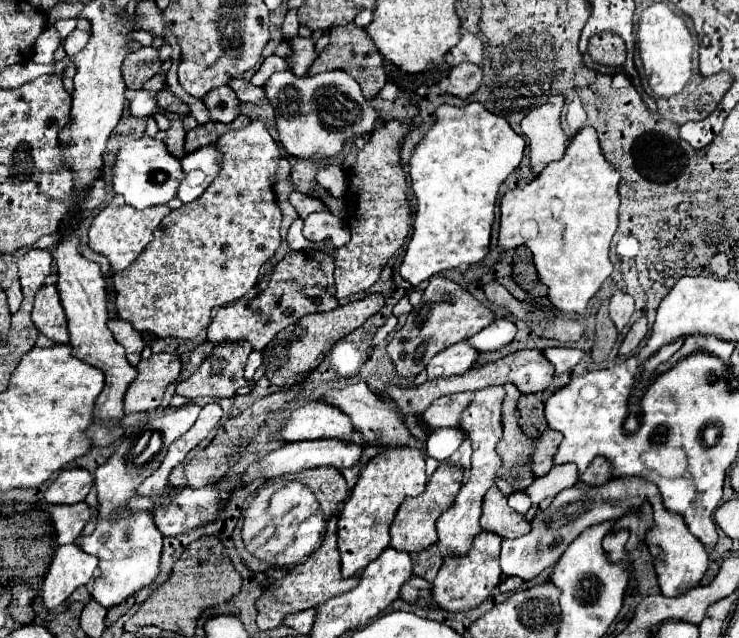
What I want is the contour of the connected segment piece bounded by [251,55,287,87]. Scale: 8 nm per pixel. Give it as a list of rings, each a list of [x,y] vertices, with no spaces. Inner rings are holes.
[[[271,55],[271,57],[263,59],[263,63],[261,63],[259,71],[251,77],[251,83],[253,83],[253,85],[263,87],[263,85],[265,85],[265,81],[267,81],[275,71],[285,71],[285,69],[287,69],[287,61],[285,61],[285,59],[281,59],[281,57],[277,57],[277,55]]]

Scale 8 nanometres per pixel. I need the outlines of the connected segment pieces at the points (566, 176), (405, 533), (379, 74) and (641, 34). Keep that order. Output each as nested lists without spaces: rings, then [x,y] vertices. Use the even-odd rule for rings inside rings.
[[[583,127],[573,141],[569,143],[565,157],[553,161],[537,175],[527,187],[507,191],[501,199],[501,229],[499,245],[503,249],[526,245],[533,251],[533,261],[539,273],[539,279],[549,287],[551,303],[563,313],[581,313],[585,311],[589,299],[599,291],[601,283],[613,273],[609,261],[609,243],[617,231],[617,209],[619,209],[619,185],[621,173],[609,165],[603,157],[597,131]]]
[[[439,465],[437,471],[433,473],[433,477],[427,481],[427,487],[423,491],[423,495],[419,497],[407,497],[405,503],[401,503],[395,521],[391,525],[391,547],[397,551],[407,551],[407,553],[419,553],[423,549],[427,549],[429,545],[433,545],[437,541],[437,531],[435,531],[435,521],[439,519],[439,515],[443,511],[447,511],[459,489],[461,489],[461,479],[463,479],[463,469],[457,465]]]
[[[347,23],[343,27],[329,29],[329,37],[331,37],[331,43],[315,59],[315,63],[309,67],[307,75],[317,75],[317,73],[325,73],[325,71],[335,71],[335,69],[345,71],[361,85],[363,95],[367,99],[373,99],[383,89],[387,77],[385,77],[385,69],[383,69],[383,55],[379,53],[379,49],[375,47],[375,43],[367,35],[367,31],[357,27],[355,23]]]
[[[655,3],[641,13],[637,31],[639,55],[655,95],[671,97],[677,95],[691,77],[691,55],[693,55],[693,35],[689,33],[683,17],[671,11],[667,3]]]

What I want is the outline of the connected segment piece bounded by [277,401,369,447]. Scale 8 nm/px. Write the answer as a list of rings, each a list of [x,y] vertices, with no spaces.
[[[323,401],[307,403],[305,407],[295,409],[289,421],[279,429],[277,437],[285,439],[287,443],[305,439],[339,439],[369,447],[367,439],[351,425],[349,417]]]

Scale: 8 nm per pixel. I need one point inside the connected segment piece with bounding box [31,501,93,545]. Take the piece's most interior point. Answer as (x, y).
(68, 520)

